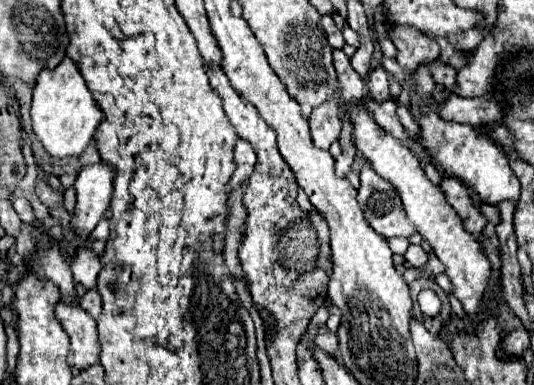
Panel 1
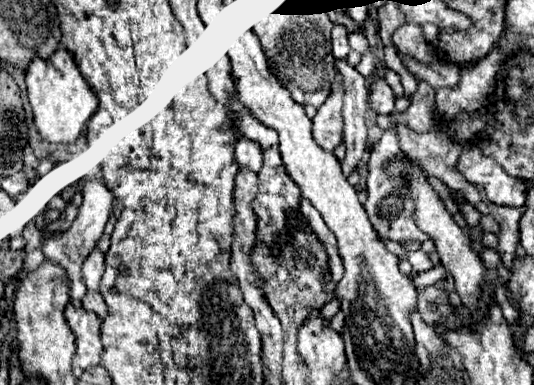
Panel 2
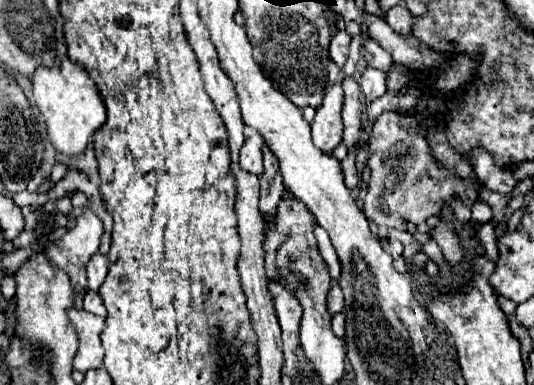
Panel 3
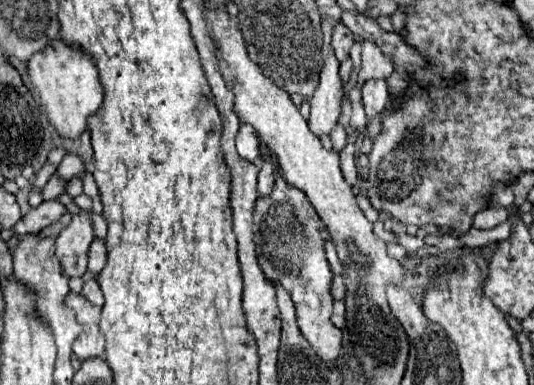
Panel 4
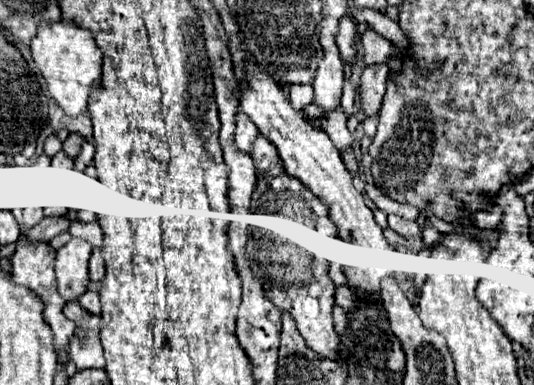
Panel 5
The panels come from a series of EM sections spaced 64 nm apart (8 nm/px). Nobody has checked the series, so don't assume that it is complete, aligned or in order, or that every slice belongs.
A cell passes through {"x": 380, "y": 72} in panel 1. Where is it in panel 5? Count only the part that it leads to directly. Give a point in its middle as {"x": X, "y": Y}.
{"x": 374, "y": 79}

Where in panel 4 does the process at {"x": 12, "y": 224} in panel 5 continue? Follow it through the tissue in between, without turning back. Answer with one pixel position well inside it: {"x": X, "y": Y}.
{"x": 8, "y": 209}

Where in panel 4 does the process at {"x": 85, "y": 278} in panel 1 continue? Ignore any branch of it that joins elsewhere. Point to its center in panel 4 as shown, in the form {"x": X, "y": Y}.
{"x": 97, "y": 259}

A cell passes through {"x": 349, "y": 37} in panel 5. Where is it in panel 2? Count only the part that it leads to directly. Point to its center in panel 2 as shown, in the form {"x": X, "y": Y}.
{"x": 339, "y": 35}

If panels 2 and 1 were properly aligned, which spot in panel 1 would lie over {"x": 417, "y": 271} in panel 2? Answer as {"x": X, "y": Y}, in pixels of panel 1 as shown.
{"x": 411, "y": 264}

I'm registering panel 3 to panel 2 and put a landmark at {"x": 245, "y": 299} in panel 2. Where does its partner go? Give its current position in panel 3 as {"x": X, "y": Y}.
{"x": 245, "y": 305}

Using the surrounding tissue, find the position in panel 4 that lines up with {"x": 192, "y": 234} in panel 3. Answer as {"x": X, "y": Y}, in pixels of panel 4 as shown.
{"x": 189, "y": 224}

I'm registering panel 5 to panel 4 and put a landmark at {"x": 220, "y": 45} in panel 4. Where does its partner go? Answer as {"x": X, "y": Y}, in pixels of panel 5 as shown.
{"x": 221, "y": 36}

